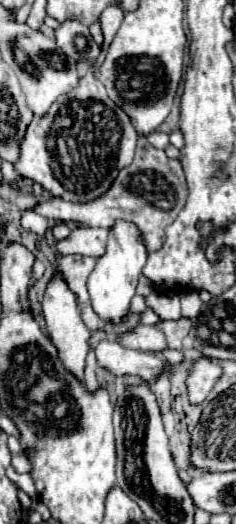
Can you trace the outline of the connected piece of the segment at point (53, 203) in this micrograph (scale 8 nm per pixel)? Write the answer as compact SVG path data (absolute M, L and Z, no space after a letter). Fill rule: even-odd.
M138 137L136 157L134 157L132 165L124 167L118 173L118 179L102 197L98 197L90 203L70 203L70 201L58 199L58 197L50 197L48 201L36 205L34 211L44 215L46 219L64 221L64 223L74 221L74 223L82 223L88 227L104 227L104 229L110 229L116 219L132 221L144 233L148 251L158 251L164 245L164 229L182 211L186 197L188 197L188 189L186 189L182 165L178 161L174 161L174 167L170 167L170 159L166 157L166 153L162 149L152 147L146 141L146 137Z

